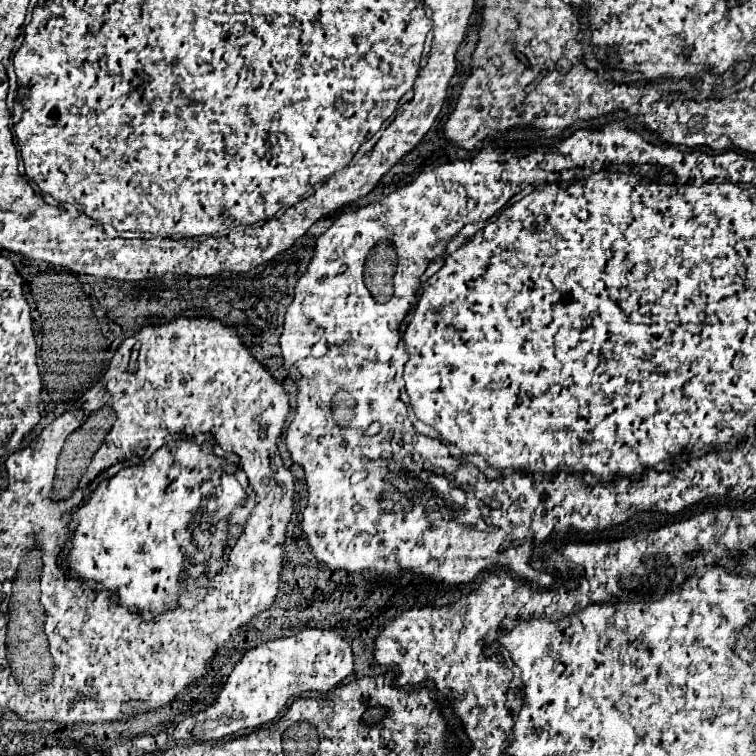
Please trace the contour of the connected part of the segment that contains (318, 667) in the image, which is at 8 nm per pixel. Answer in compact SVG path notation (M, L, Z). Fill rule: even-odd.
M308 628L294 636L260 644L248 650L244 658L236 664L214 706L194 716L194 720L200 722L200 726L196 726L192 734L196 740L208 742L236 734L238 730L264 726L284 710L290 698L308 690L328 692L336 684L340 684L352 672L352 668L354 654L348 640L344 640L340 634L332 630Z

